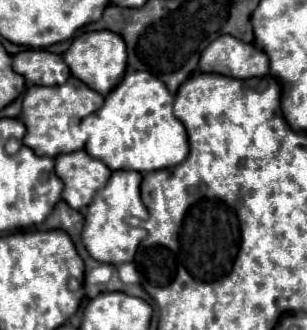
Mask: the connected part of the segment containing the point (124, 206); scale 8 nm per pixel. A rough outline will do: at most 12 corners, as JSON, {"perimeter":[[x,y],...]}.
{"perimeter":[[114,171],[86,207],[92,259],[130,263],[146,221],[142,175]]}

